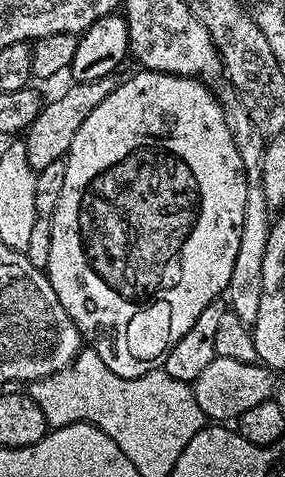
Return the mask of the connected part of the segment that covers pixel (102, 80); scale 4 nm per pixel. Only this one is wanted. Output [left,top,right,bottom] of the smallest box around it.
[22,73,121,171]

